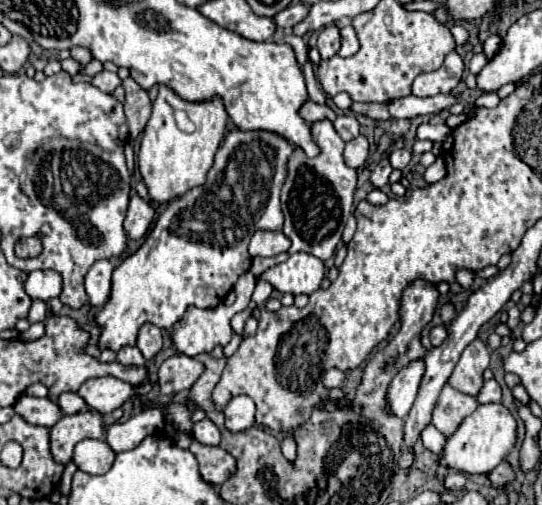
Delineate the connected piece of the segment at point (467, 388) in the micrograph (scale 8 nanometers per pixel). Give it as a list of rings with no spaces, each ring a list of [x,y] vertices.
[[[473,340],[461,354],[449,384],[465,394],[475,396],[483,386],[483,370],[489,366],[489,352],[483,340]]]

